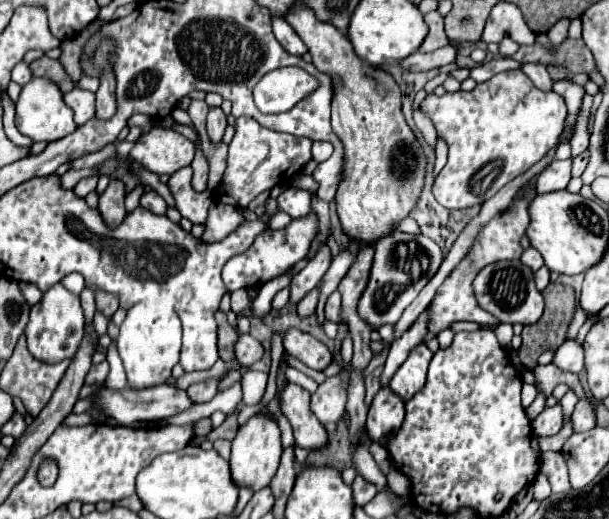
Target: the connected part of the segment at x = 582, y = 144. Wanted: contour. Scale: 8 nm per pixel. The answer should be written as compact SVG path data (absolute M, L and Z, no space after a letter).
M585 96L583 98L583 108L579 112L579 118L577 118L577 130L575 130L575 136L571 138L571 154L573 156L579 156L587 150L589 146L589 132L587 132L587 118L589 118L589 108L591 108L591 102L593 98L591 96Z

